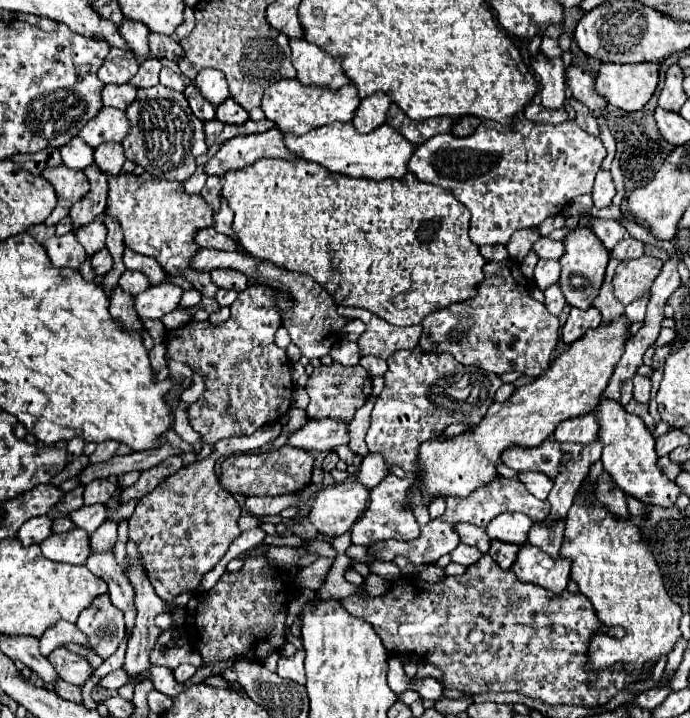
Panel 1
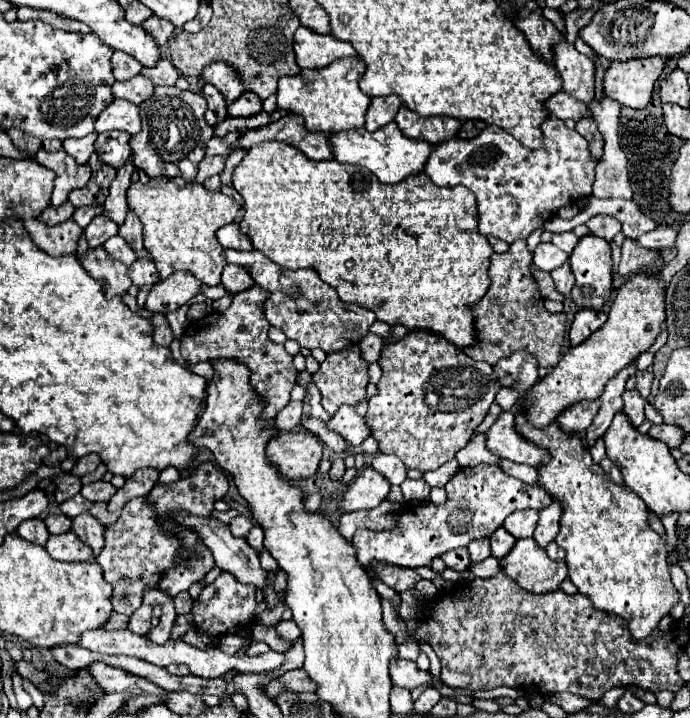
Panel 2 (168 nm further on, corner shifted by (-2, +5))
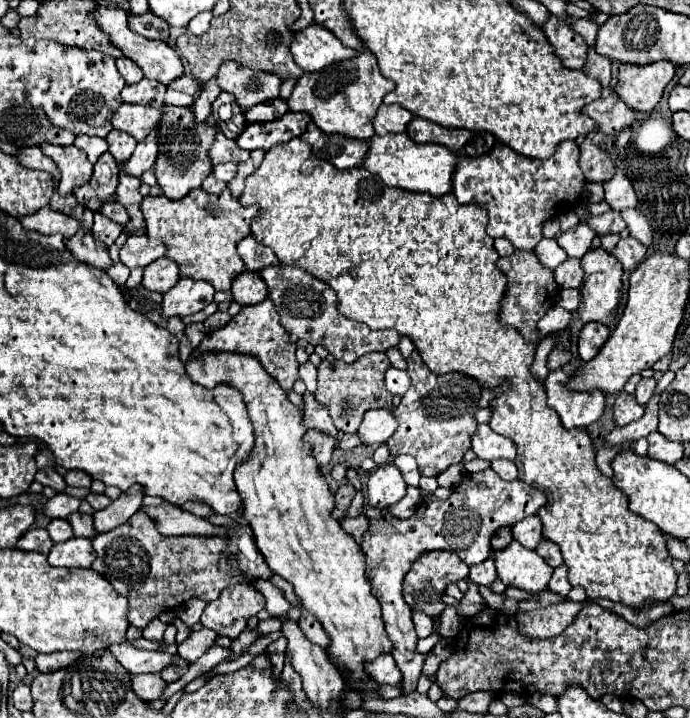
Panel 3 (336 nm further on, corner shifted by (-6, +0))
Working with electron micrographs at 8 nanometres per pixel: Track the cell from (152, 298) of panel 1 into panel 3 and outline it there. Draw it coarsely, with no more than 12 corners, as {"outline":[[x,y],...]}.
{"outline":[[182,279],[164,293],[164,317],[186,317],[214,299],[208,281]]}

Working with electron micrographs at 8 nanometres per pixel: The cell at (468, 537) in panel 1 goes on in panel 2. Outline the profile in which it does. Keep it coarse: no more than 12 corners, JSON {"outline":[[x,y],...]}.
{"outline":[[488,538],[472,540],[468,544],[470,560],[480,562],[490,556]]}

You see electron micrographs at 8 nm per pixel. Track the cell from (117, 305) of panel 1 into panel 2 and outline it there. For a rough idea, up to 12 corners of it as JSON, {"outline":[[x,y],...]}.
{"outline":[[102,246],[80,262],[102,282],[106,298],[124,298],[132,286],[128,268]]}

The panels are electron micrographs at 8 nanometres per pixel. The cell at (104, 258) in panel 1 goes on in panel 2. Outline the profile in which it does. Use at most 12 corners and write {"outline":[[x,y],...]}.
{"outline":[[112,236],[104,242],[104,250],[112,260],[130,266],[136,260],[132,248]]}

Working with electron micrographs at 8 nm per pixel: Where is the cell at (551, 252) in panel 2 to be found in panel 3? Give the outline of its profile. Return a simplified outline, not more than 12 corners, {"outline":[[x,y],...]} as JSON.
{"outline":[[542,239],[534,253],[548,269],[562,265],[568,255],[556,239]]}

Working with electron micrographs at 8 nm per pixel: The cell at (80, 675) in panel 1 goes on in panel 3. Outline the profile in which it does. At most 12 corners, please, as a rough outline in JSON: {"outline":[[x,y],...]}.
{"outline":[[158,673],[132,675],[132,689],[144,701],[160,699],[166,683]]}

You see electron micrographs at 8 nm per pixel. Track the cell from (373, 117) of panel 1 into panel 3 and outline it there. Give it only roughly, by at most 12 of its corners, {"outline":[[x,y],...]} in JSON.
{"outline":[[382,105],[374,117],[376,135],[404,133],[412,113]]}

